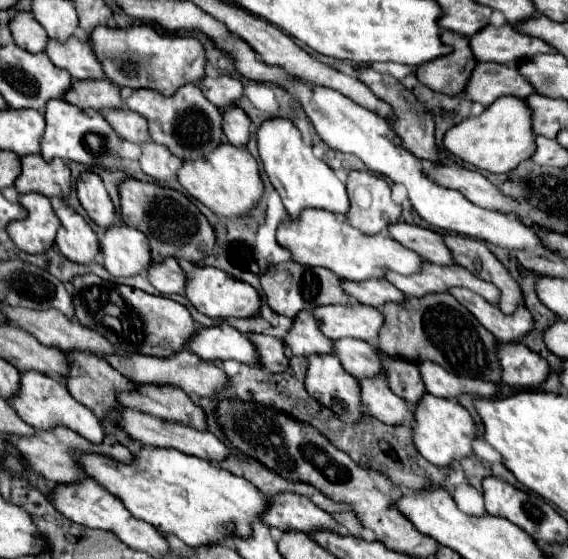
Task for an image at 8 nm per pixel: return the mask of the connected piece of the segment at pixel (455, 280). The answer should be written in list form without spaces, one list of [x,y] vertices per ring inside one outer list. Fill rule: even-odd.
[[[423,264],[417,274],[411,276],[401,276],[397,272],[387,272],[385,280],[389,280],[393,286],[397,286],[405,296],[425,296],[425,294],[435,294],[435,292],[447,292],[447,288],[461,286],[477,292],[483,296],[487,302],[497,304],[497,288],[493,284],[477,280],[477,276],[463,266],[439,266],[439,264]]]

